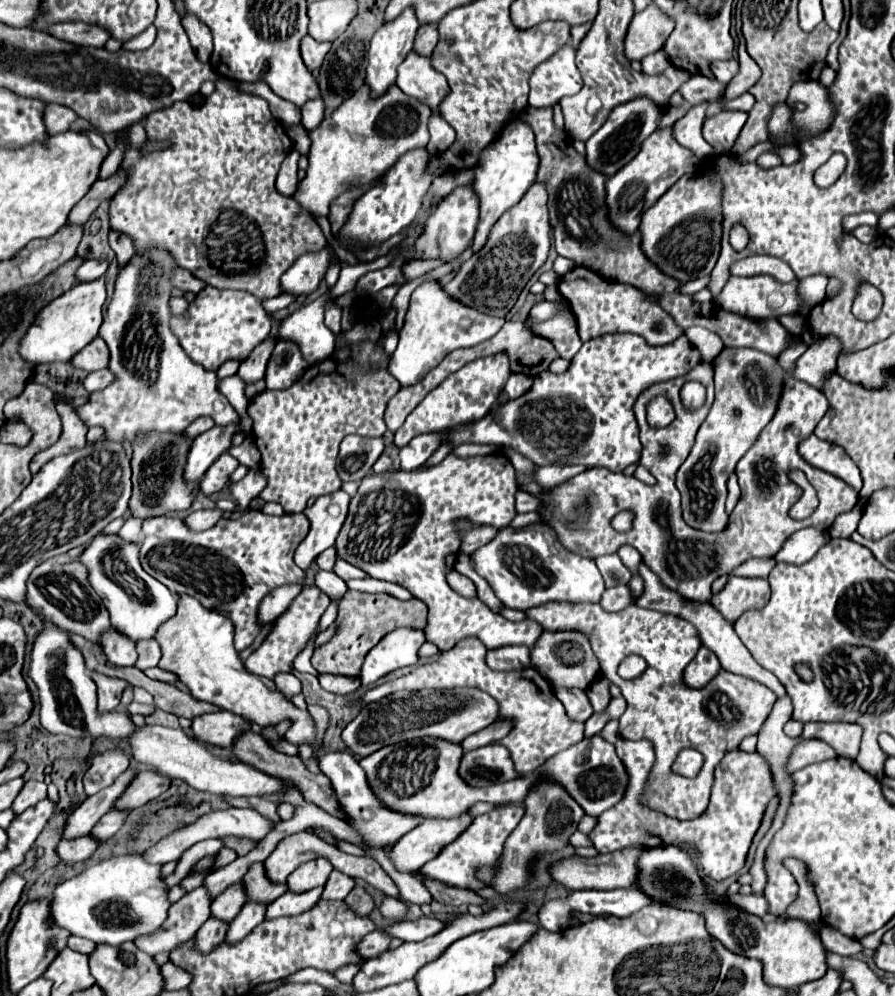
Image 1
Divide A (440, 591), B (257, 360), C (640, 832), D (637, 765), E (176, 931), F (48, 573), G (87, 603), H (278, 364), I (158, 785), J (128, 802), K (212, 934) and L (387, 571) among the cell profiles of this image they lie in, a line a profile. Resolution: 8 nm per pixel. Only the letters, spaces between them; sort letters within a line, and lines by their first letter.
A L
B
C D
E
F G
H
I J
K

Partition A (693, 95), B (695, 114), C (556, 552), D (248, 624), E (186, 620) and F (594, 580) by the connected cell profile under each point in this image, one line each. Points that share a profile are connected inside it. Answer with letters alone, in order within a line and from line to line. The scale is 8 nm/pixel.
A
B
C F
D
E

